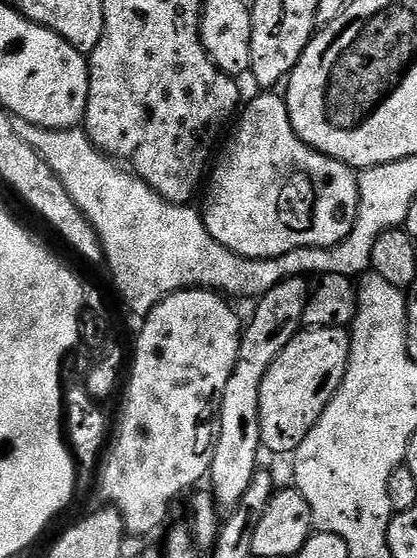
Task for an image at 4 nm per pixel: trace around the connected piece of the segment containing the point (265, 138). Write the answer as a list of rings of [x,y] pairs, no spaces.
[[[258,94],[262,95],[241,108],[234,136],[227,141],[222,156],[213,160],[204,187],[206,200],[200,206],[208,233],[232,253],[249,259],[275,259],[297,247],[331,247],[344,241],[352,233],[352,225],[356,225],[358,175],[350,164],[314,150],[294,134],[281,94]]]

